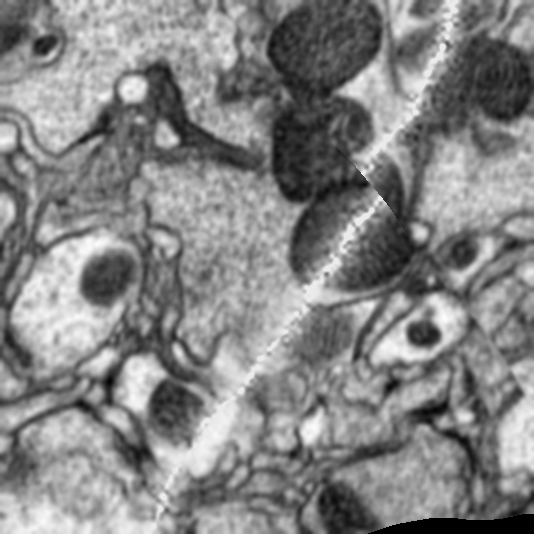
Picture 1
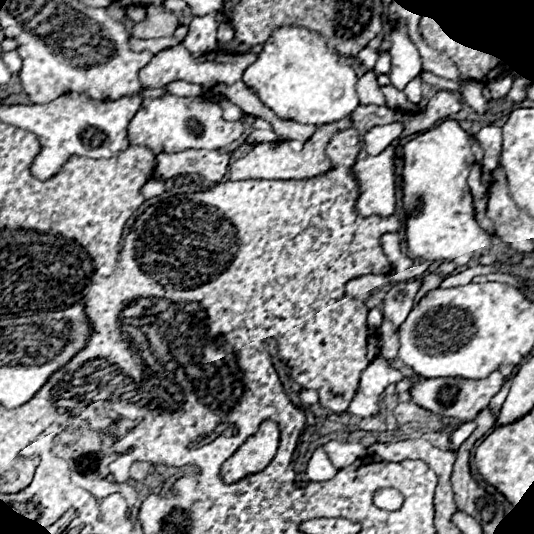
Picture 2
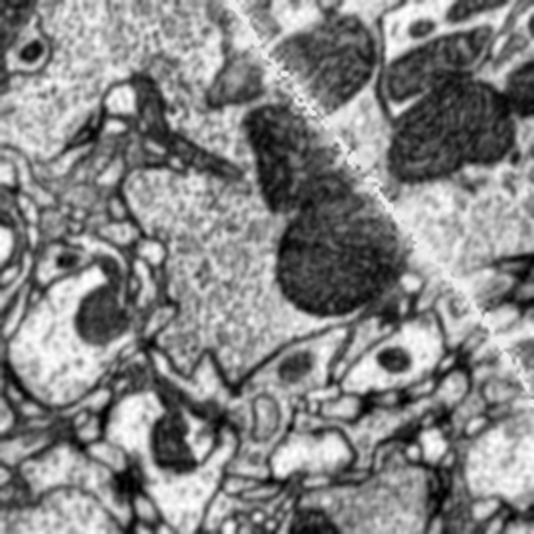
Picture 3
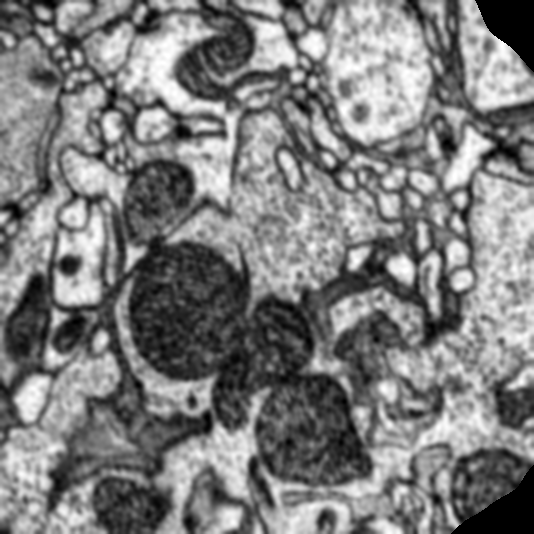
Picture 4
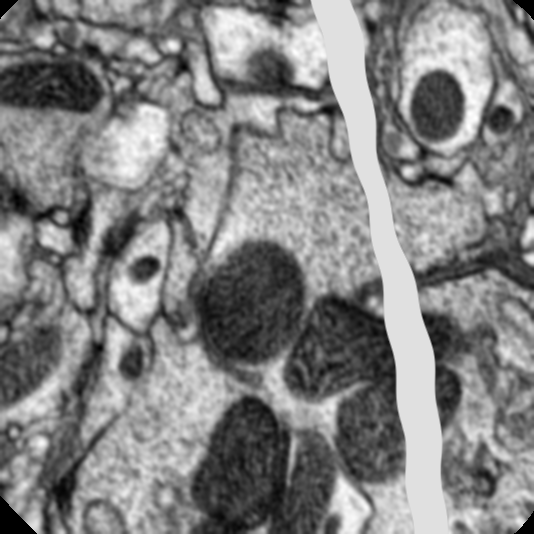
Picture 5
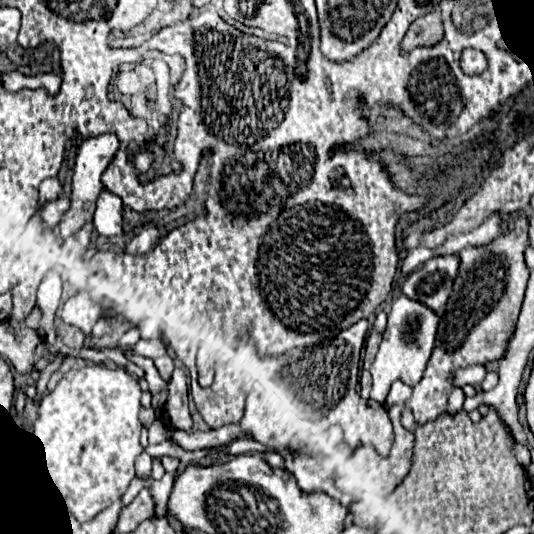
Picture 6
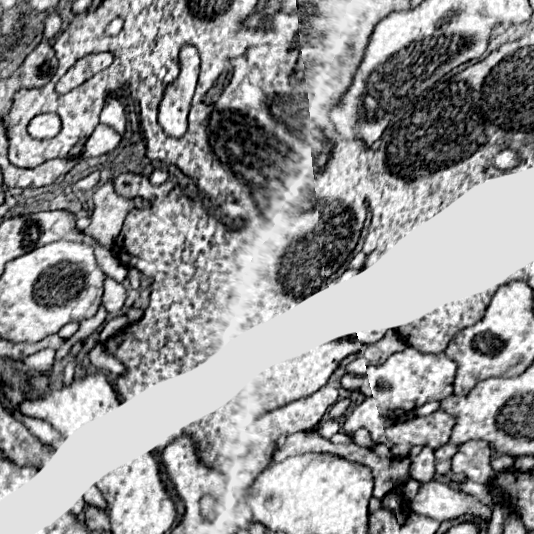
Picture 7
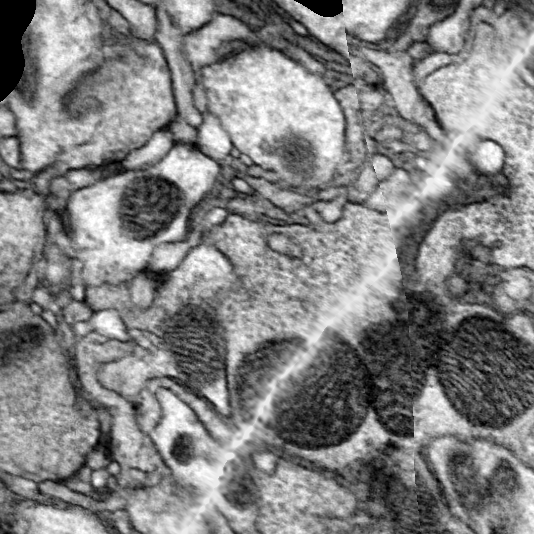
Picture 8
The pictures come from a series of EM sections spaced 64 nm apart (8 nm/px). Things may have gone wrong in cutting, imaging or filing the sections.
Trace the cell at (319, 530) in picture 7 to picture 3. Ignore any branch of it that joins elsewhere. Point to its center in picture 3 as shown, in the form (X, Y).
(300, 454)

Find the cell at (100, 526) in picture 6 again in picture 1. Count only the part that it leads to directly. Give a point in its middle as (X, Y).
(7, 388)

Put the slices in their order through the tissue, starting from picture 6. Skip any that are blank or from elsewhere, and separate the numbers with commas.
6, 4, 8, 1, 3, 5, 2, 7

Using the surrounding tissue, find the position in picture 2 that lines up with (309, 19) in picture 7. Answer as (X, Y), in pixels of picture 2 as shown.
(111, 436)

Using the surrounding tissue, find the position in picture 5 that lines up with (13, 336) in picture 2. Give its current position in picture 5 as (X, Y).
(301, 494)

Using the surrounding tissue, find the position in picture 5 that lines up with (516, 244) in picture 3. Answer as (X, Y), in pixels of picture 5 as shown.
(114, 435)

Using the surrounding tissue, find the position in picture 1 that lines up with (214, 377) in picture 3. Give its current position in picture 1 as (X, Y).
(235, 369)

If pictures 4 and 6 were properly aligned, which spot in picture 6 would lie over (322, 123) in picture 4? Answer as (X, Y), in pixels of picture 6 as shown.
(159, 396)

